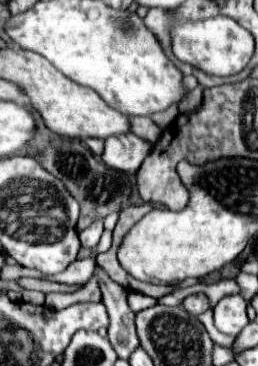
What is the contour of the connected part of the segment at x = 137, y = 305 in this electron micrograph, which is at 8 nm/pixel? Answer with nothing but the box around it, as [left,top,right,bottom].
[128,292,158,312]

